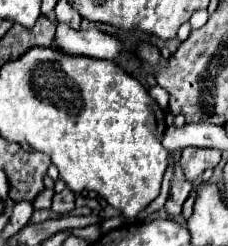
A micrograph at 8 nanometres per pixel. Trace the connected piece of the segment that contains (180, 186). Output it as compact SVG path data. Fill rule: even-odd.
M175 161L175 175L171 179L171 189L169 189L169 197L167 197L167 203L165 203L165 211L173 217L179 215L185 199L191 193L191 189L193 189L193 183L185 179L179 161Z

